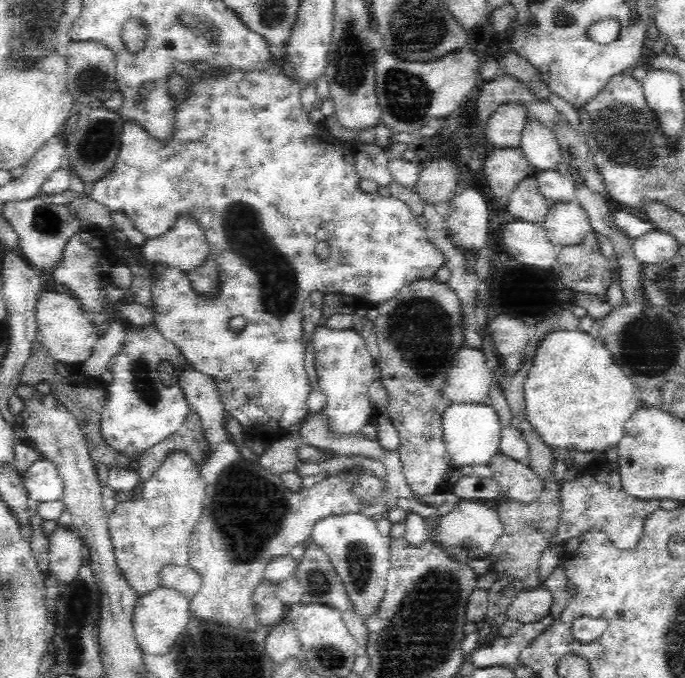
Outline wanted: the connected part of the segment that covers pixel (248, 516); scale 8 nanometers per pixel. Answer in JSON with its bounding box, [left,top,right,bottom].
[178,368,388,632]

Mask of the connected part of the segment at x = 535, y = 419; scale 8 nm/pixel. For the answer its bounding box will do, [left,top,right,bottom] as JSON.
[524,330,642,452]

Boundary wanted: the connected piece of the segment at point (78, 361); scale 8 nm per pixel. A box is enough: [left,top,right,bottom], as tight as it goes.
[36,292,98,366]

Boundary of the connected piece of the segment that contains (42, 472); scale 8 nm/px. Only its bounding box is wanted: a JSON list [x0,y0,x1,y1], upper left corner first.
[24,460,64,502]

